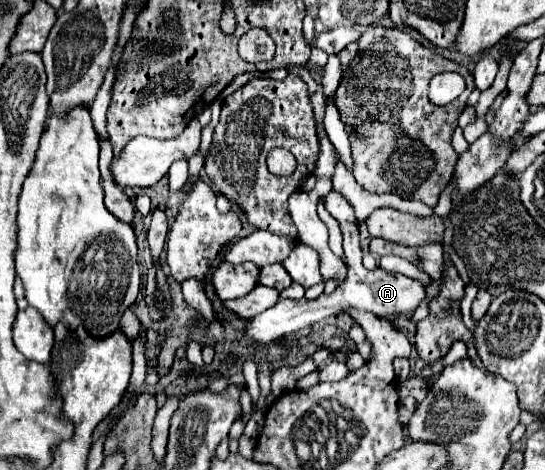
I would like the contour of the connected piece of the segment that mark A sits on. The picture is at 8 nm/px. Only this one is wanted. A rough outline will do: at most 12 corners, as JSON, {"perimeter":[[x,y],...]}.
{"perimeter":[[336,191],[346,281],[318,299],[280,299],[246,335],[258,345],[346,309],[378,317],[414,313],[424,283],[362,265],[356,217]]}

